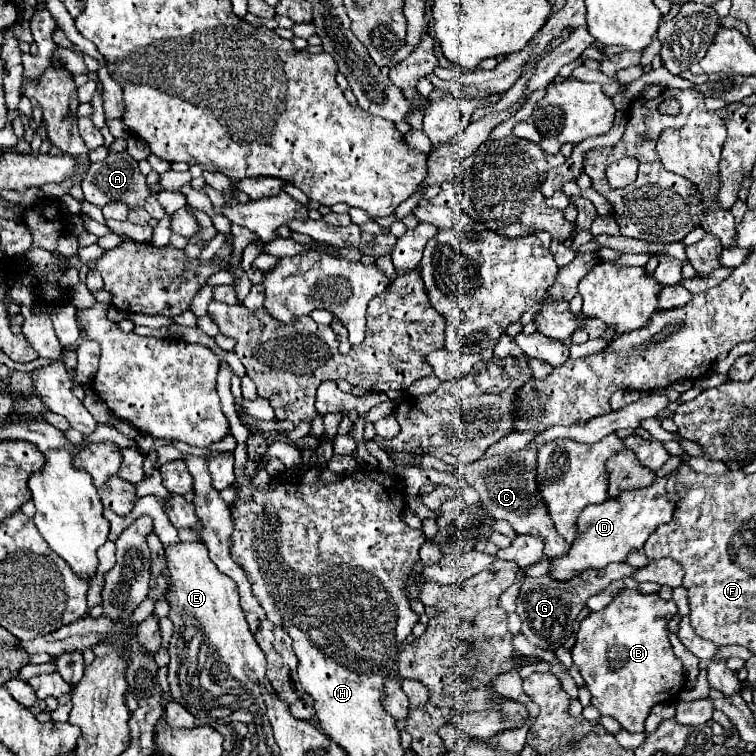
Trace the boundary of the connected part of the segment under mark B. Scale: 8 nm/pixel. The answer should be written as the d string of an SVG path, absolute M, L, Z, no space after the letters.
M626 588L626 590L622 590L606 608L602 608L602 610L598 610L598 612L590 612L590 614L580 622L580 630L578 630L578 634L576 634L576 642L574 642L574 648L570 650L570 654L572 654L574 664L578 666L584 682L586 682L588 692L592 694L592 706L598 708L602 716L612 716L614 720L618 720L618 722L622 724L622 728L628 730L628 732L644 732L644 720L646 720L650 708L652 708L654 704L670 702L670 698L674 698L674 696L684 688L686 678L684 678L682 662L674 656L672 644L670 644L670 640L668 640L668 622L670 622L670 618L672 618L674 614L676 614L676 606L674 606L672 600L662 600L658 594L640 594L638 590L628 590L628 588Z

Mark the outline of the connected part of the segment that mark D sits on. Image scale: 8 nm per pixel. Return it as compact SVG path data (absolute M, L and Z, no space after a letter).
M668 476L656 478L648 488L636 488L636 490L622 490L616 498L608 498L602 504L588 506L578 516L578 528L580 536L572 544L570 552L564 558L552 560L554 572L552 578L558 580L570 580L578 572L584 570L602 570L610 562L624 562L626 554L634 548L642 548L646 538L658 528L658 524L670 522L670 516L674 514L676 496L670 496L666 488Z

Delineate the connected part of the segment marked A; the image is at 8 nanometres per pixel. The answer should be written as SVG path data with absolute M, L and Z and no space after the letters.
M122 152L122 154L110 154L102 162L90 164L90 168L82 180L82 192L84 192L86 202L90 202L98 208L102 208L104 204L114 202L114 200L124 202L128 208L140 208L140 206L144 206L146 198L150 196L150 186L146 184L146 176L138 170L138 162L128 152Z

